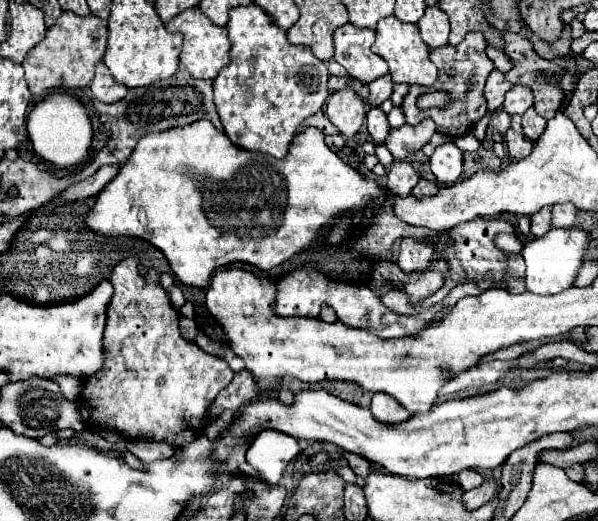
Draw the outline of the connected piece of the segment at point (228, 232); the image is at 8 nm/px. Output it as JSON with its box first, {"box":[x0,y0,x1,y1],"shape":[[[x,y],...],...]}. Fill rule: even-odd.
{"box":[86,121,388,289],"shape":[[[198,121],[198,123],[190,123],[186,127],[172,127],[170,131],[162,131],[162,133],[154,133],[154,135],[144,135],[136,149],[132,151],[132,155],[128,157],[126,165],[118,169],[116,177],[98,193],[94,207],[88,211],[86,217],[86,229],[104,237],[138,237],[144,239],[148,243],[152,243],[156,249],[160,249],[164,253],[164,257],[168,259],[174,275],[184,283],[184,285],[192,285],[192,287],[200,287],[204,289],[206,285],[210,285],[210,279],[214,275],[214,271],[218,267],[230,265],[230,263],[250,263],[254,267],[258,267],[260,271],[270,271],[272,267],[288,261],[292,255],[302,253],[304,249],[308,249],[314,241],[324,239],[326,231],[330,229],[330,225],[334,223],[336,217],[344,217],[344,215],[352,215],[358,209],[364,209],[372,199],[380,201],[388,197],[386,191],[382,191],[374,181],[362,177],[360,173],[356,173],[350,165],[346,165],[326,143],[324,143],[324,133],[316,127],[306,127],[302,133],[298,133],[288,149],[288,155],[284,159],[274,159],[272,155],[266,153],[250,153],[246,149],[236,147],[234,143],[230,143],[230,139],[218,131],[212,123],[208,121]],[[270,205],[270,221],[258,219],[258,211],[262,211],[262,207]]]}

